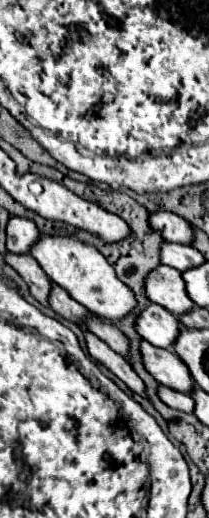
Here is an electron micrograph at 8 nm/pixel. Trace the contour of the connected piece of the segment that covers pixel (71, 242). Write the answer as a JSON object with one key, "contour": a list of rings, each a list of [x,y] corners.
{"contour":[[[41,236],[41,240],[33,248],[33,258],[55,284],[69,292],[73,300],[101,318],[119,322],[137,306],[133,290],[115,276],[115,270],[113,266],[109,266],[105,256],[89,244],[67,236]]]}

